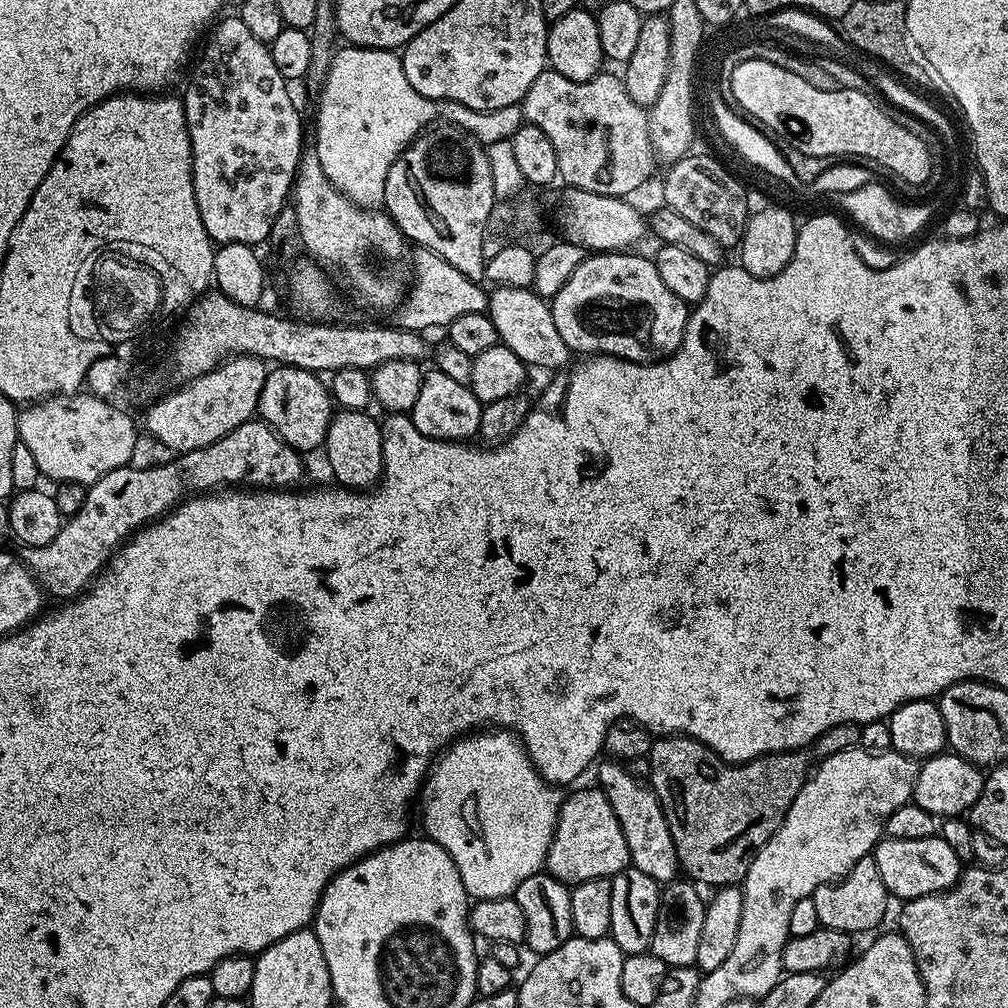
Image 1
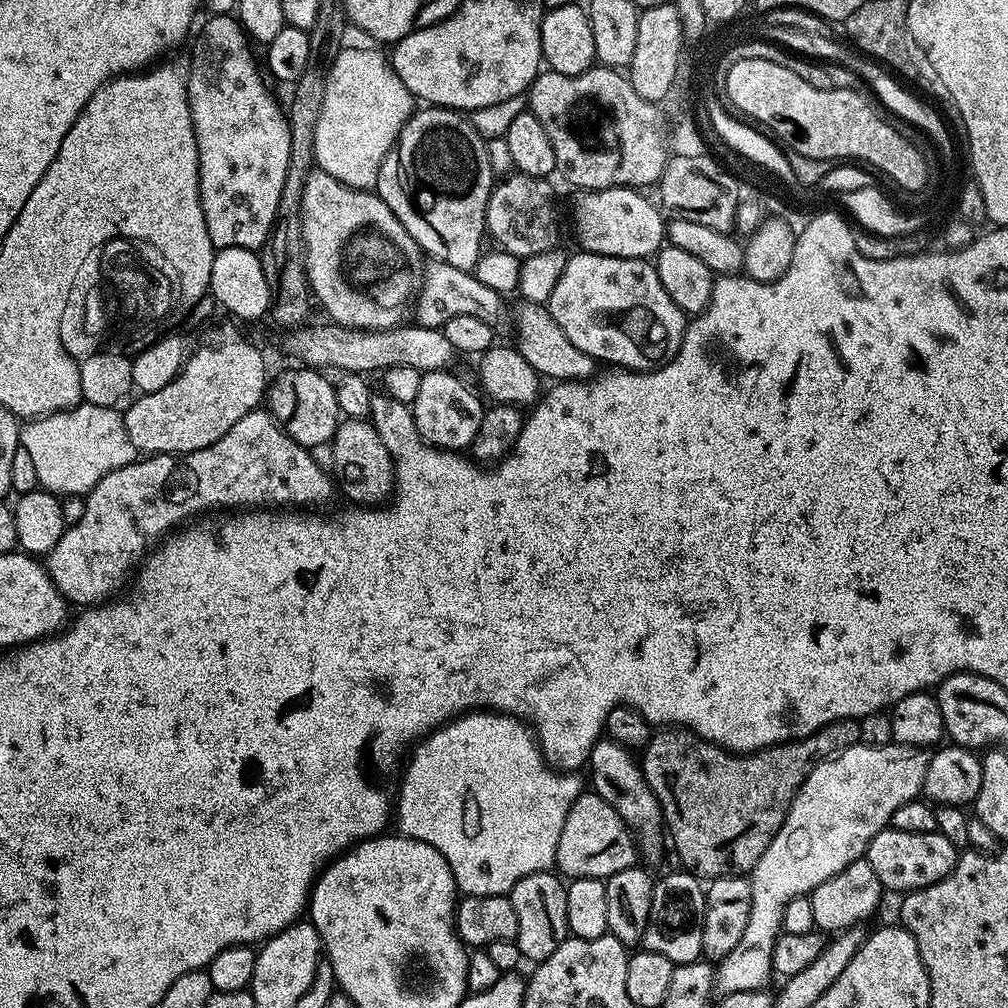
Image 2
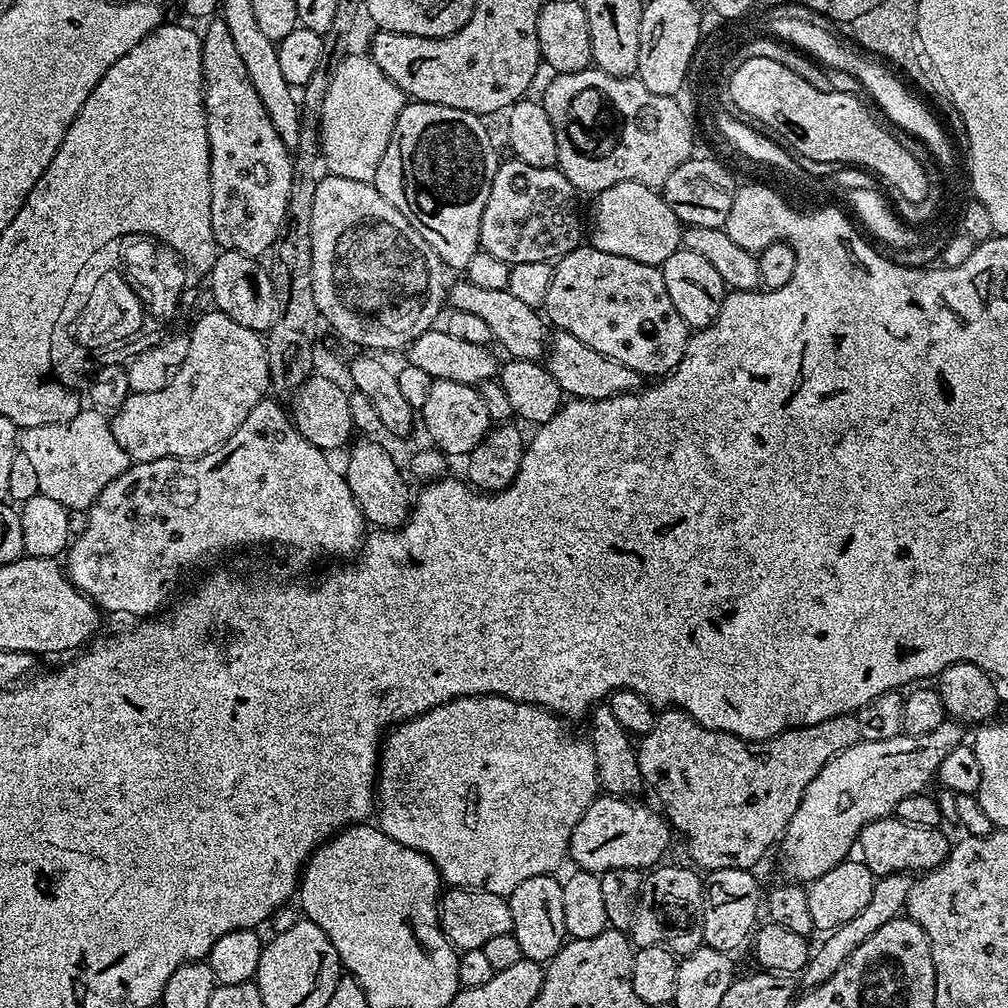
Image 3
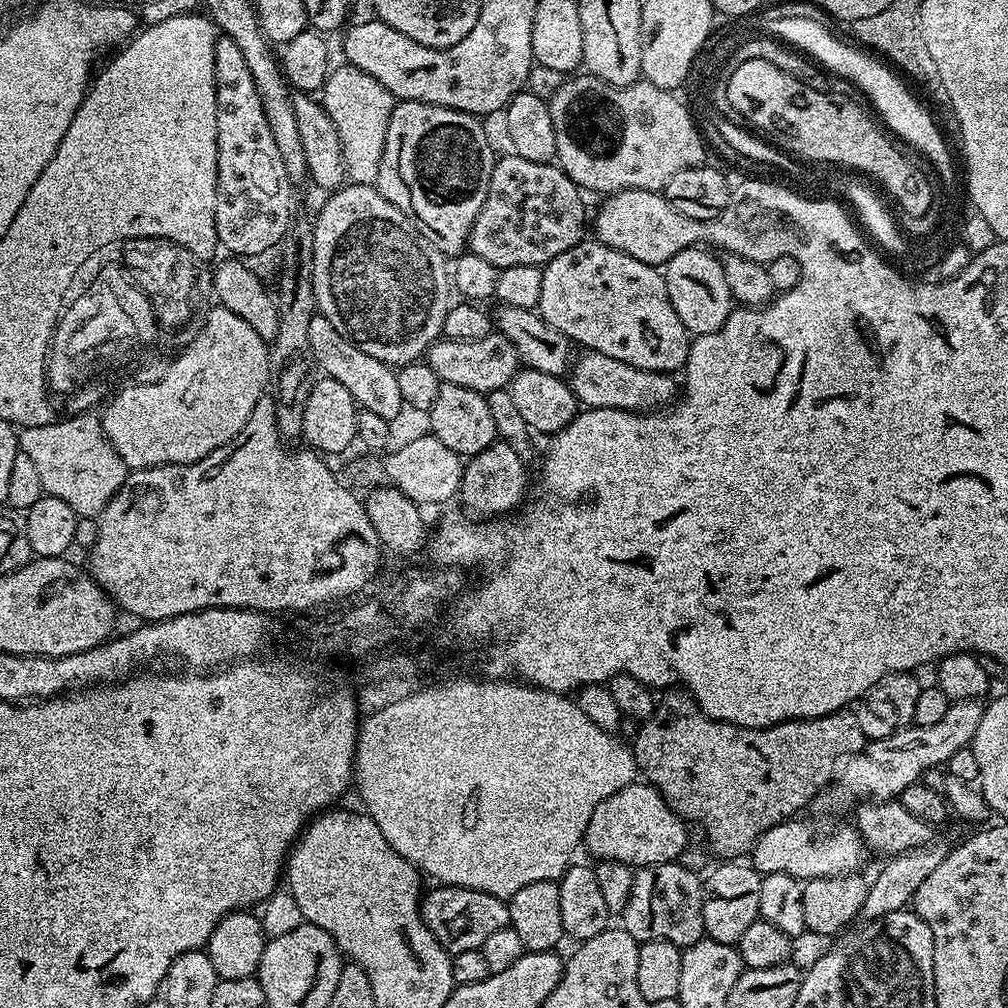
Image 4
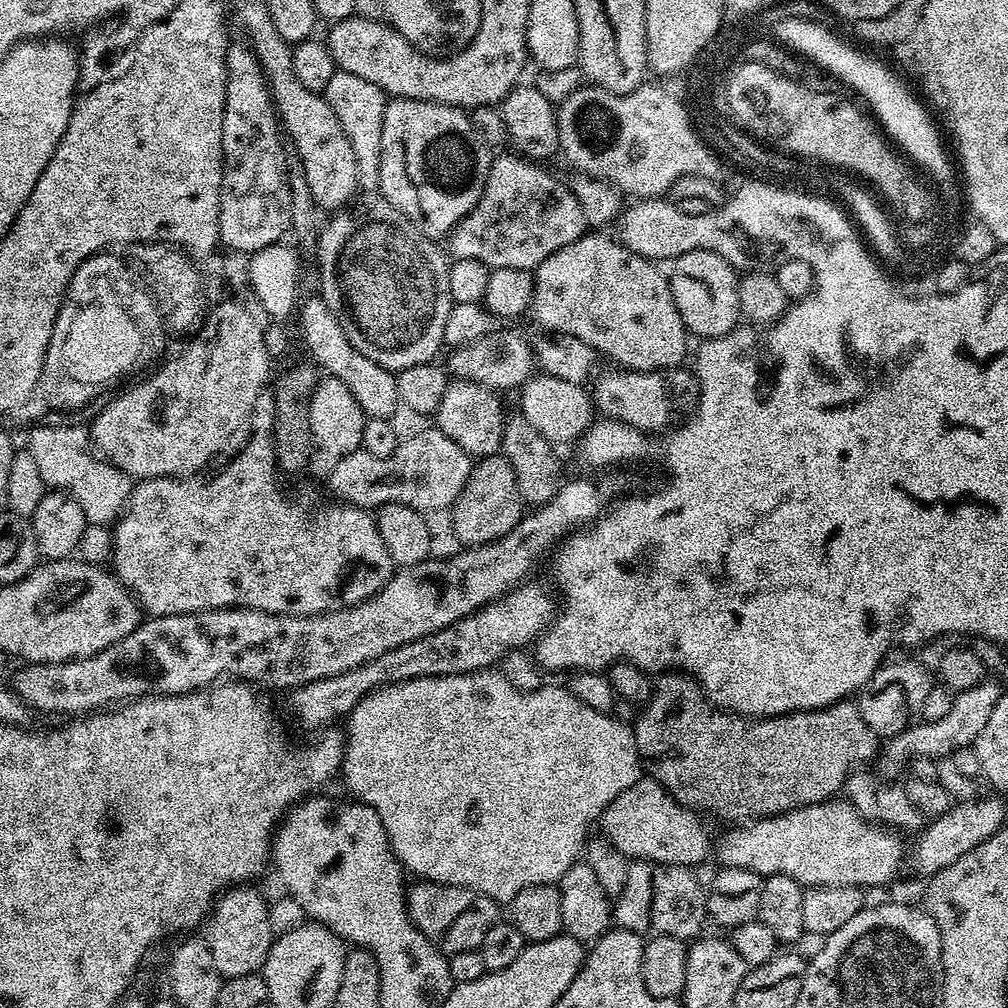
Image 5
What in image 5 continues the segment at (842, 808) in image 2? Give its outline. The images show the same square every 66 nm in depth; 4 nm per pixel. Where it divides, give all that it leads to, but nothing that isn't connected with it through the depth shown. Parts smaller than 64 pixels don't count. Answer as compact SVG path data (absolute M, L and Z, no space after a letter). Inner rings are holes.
M985 678L979 684L969 688L961 688L952 697L950 711L938 718L938 722L929 724L917 722L912 727L907 728L900 735L891 737L888 744L883 745L882 752L888 755L888 761L882 769L883 775L888 778L895 777L896 764L908 762L915 756L929 756L933 758L948 758L959 748L971 748L976 743L978 734L982 734L982 729L986 726L986 721L990 718L998 698L1002 694L1002 688L995 679Z

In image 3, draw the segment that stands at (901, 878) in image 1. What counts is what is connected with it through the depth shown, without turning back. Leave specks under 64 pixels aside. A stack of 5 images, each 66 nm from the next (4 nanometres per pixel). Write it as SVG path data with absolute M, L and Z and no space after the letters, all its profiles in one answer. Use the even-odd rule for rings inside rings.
M895 818L875 820L860 832L858 856L872 872L872 875L877 878L889 876L891 872L905 874L931 872L933 868L938 867L948 858L950 840L947 840L942 833L940 828L910 826Z

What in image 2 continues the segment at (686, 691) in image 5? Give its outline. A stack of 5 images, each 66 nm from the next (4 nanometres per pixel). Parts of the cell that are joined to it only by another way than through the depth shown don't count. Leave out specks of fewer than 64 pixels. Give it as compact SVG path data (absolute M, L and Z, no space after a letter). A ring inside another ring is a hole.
M831 720L814 734L800 740L787 740L784 744L761 747L758 751L747 754L719 748L718 745L703 740L695 731L679 726L668 726L660 731L653 735L643 749L644 777L658 798L671 847L672 844L676 847L676 856L684 863L681 865L693 876L708 882L717 880L719 876L743 876L751 873L758 858L762 858L766 846L770 846L774 834L778 834L810 770L814 770L819 760L835 756L837 752L859 744L862 740L860 720Z

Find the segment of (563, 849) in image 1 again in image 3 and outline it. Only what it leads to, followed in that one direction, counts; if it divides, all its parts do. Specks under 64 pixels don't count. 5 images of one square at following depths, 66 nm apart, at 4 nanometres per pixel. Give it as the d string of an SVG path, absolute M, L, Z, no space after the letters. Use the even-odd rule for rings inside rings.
M597 795L570 834L568 856L579 871L603 874L619 868L648 870L663 861L660 859L674 837L673 829L655 807L647 808L638 801L636 798Z

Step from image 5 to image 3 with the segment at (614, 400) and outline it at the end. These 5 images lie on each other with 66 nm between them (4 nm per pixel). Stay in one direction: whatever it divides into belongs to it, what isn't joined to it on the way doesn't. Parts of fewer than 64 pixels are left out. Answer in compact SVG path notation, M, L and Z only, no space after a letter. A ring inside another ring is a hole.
M559 330L551 333L546 367L554 382L558 382L561 393L577 400L605 400L624 392L637 391L642 384L640 373L630 370L630 366L622 366L622 362L614 362L614 358L598 354L598 350L590 350L590 346L586 346L586 342L578 342L574 334Z

